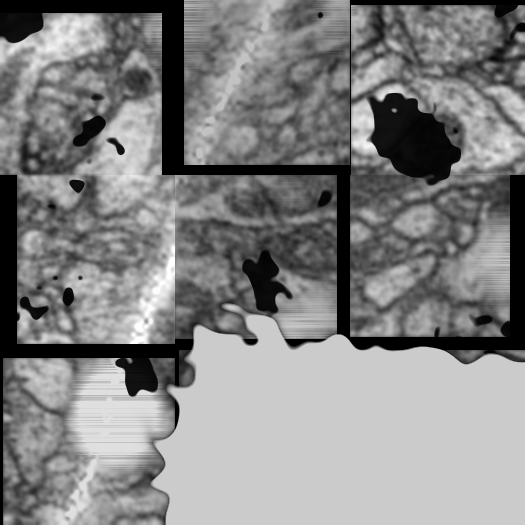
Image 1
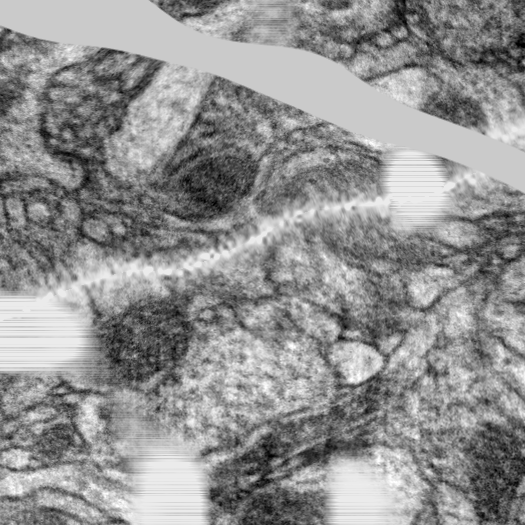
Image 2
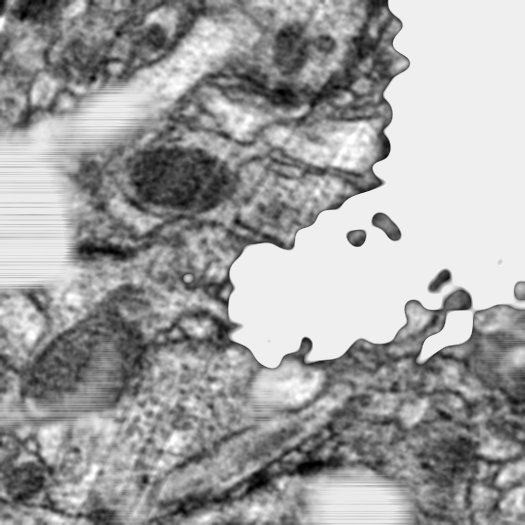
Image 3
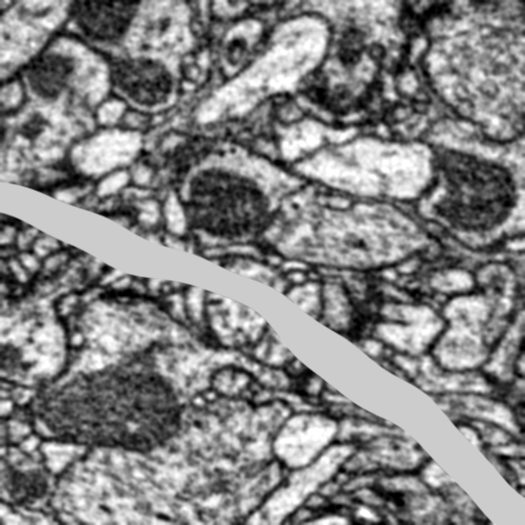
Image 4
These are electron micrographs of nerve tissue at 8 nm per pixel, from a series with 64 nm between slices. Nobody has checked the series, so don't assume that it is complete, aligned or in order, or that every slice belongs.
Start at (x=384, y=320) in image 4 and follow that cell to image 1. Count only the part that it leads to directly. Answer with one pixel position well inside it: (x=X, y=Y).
(x=382, y=289)

